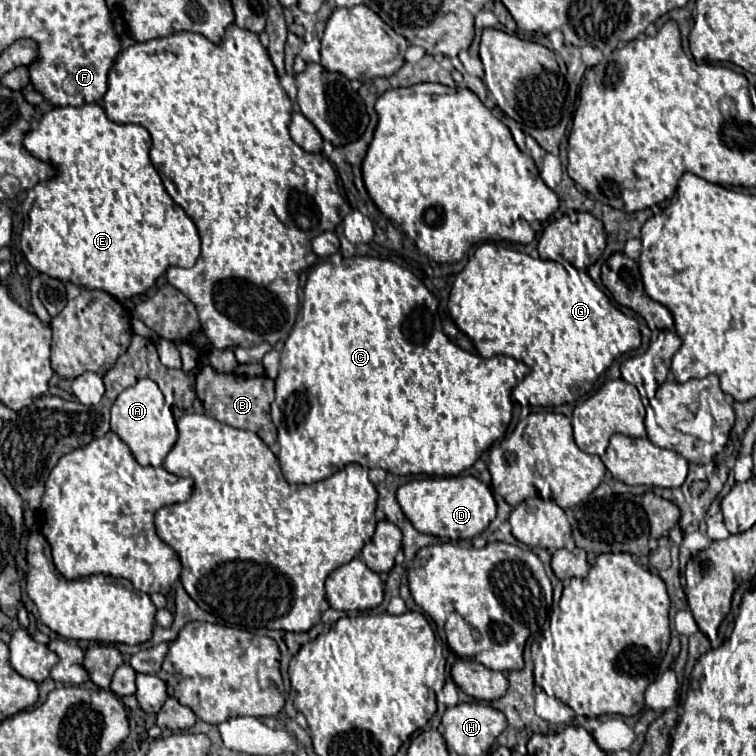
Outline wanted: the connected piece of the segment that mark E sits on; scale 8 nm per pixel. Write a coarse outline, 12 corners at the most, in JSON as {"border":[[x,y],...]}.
{"border":[[100,104],[46,112],[56,168],[20,237],[50,278],[124,302],[200,236]]}

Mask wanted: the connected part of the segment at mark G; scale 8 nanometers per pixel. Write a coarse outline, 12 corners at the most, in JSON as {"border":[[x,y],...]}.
{"border":[[492,242],[450,292],[529,407],[584,396],[640,346],[585,270]]}

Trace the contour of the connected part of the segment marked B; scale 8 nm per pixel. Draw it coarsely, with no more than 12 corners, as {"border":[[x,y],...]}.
{"border":[[202,366],[196,394],[206,414],[256,432],[276,448],[274,380]]}

